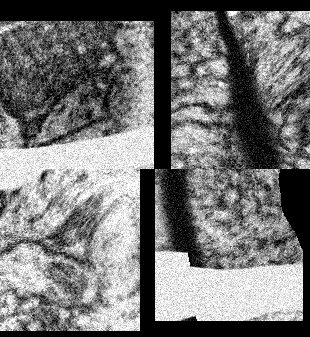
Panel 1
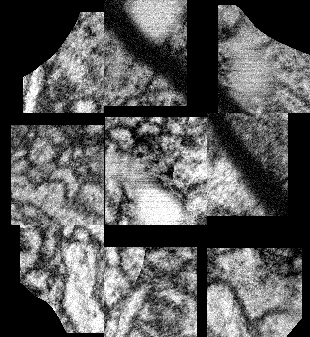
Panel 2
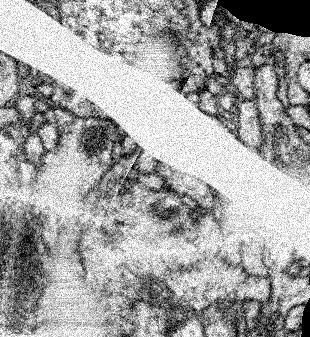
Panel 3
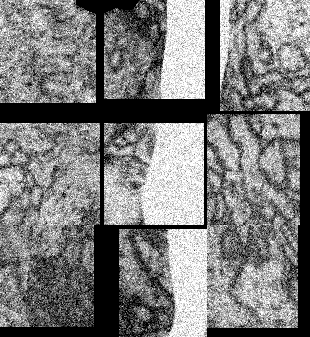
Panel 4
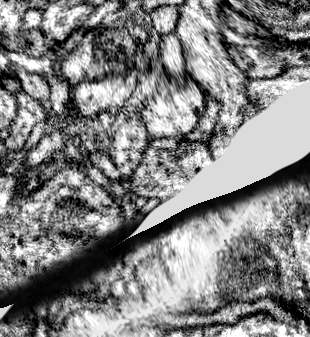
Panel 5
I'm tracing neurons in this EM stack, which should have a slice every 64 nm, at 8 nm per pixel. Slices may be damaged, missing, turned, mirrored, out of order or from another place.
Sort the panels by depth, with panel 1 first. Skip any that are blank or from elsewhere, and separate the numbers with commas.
1, 4, 2, 3, 5

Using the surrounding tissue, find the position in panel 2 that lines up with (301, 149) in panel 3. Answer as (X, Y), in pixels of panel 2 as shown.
(81, 235)

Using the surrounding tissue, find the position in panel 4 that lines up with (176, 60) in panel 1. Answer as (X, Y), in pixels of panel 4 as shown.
(211, 191)

